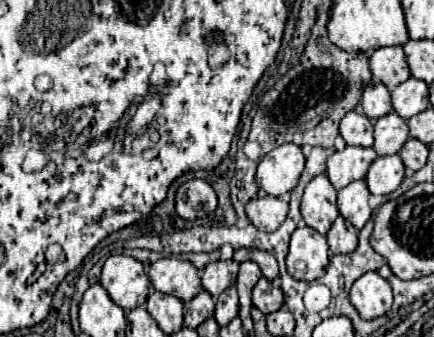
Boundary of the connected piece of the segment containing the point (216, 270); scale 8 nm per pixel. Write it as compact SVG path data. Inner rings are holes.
M234 260L210 262L202 270L202 288L210 292L214 298L218 298L222 290L230 288L236 282L236 274L238 274L238 262Z

